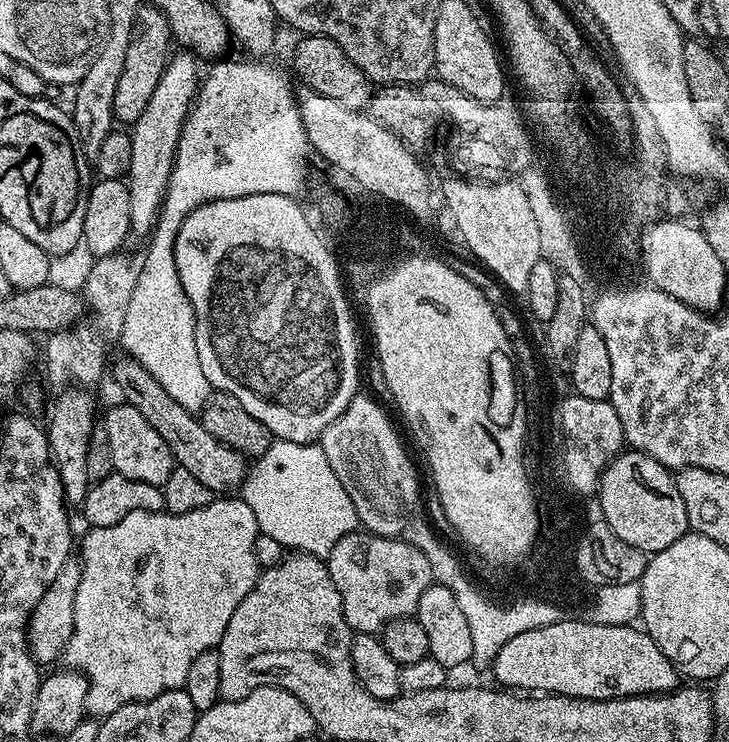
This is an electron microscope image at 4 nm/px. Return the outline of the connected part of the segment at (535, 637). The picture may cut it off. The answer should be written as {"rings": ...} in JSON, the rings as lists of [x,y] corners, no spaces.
{"rings":[[[561,618],[526,634],[510,638],[502,650],[493,658],[490,665],[492,676],[497,685],[508,690],[531,690],[536,694],[555,694],[572,696],[576,700],[615,700],[621,696],[655,696],[670,692],[678,684],[678,673],[670,658],[658,650],[654,638],[632,624],[606,626],[595,624],[587,618],[567,620]]]}

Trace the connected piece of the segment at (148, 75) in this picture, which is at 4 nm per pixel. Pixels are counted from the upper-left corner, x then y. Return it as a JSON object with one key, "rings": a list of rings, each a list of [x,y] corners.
{"rings":[[[142,6],[136,15],[136,28],[132,31],[130,50],[126,50],[126,63],[122,65],[122,79],[118,81],[118,90],[114,93],[114,114],[119,123],[131,126],[136,123],[142,110],[146,110],[146,102],[150,102],[150,97],[154,94],[154,86],[158,86],[158,78],[162,78],[173,48],[170,22],[166,22],[162,10]]]}

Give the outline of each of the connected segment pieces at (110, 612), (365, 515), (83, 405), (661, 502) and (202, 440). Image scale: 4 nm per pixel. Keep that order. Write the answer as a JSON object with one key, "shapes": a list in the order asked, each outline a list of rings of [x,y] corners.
{"shapes":[[[[213,498],[206,506],[198,510],[190,510],[186,514],[174,514],[167,510],[162,512],[134,510],[134,514],[126,514],[126,518],[122,518],[122,522],[114,522],[114,526],[89,527],[84,541],[81,544],[79,541],[80,581],[78,594],[74,594],[74,630],[70,642],[64,647],[63,659],[67,667],[75,668],[88,679],[86,712],[89,717],[103,718],[114,714],[114,710],[122,710],[122,706],[127,704],[158,698],[158,694],[175,688],[183,688],[186,674],[190,671],[190,662],[194,662],[198,654],[211,652],[219,645],[222,634],[226,634],[230,617],[234,615],[234,610],[238,610],[238,602],[242,602],[242,598],[246,598],[246,594],[254,590],[254,582],[260,577],[262,571],[258,558],[254,554],[254,542],[257,536],[261,535],[260,527],[254,518],[254,510],[246,506],[243,498],[224,499],[228,498]]],[[[358,394],[330,426],[320,435],[320,448],[330,462],[330,470],[338,474],[342,490],[354,502],[357,521],[373,536],[399,537],[413,519],[412,511],[420,500],[420,480],[416,468],[400,441],[388,416],[364,394]]],[[[68,386],[59,393],[56,409],[46,423],[48,445],[54,466],[58,470],[58,478],[62,482],[65,501],[72,506],[84,503],[84,496],[90,487],[86,474],[86,450],[90,450],[90,434],[98,426],[98,412],[96,416],[96,400],[89,389],[84,386]]],[[[625,450],[604,467],[600,476],[598,497],[603,523],[607,524],[622,542],[638,546],[646,554],[655,554],[674,546],[689,529],[686,505],[678,494],[675,475],[644,452]]],[[[123,359],[116,365],[115,363],[111,365],[111,375],[112,372],[116,375],[116,380],[124,391],[123,399],[133,404],[138,414],[142,414],[142,418],[146,418],[146,422],[150,422],[150,426],[154,426],[158,434],[162,434],[166,446],[170,446],[173,461],[179,467],[190,470],[190,474],[194,474],[194,478],[198,478],[198,482],[202,482],[214,494],[227,493],[224,492],[227,488],[239,489],[250,472],[249,461],[245,456],[238,450],[218,442],[218,438],[213,438],[206,430],[206,426],[202,426],[193,413],[178,406],[178,402],[170,398],[162,384],[137,360]]]]}

